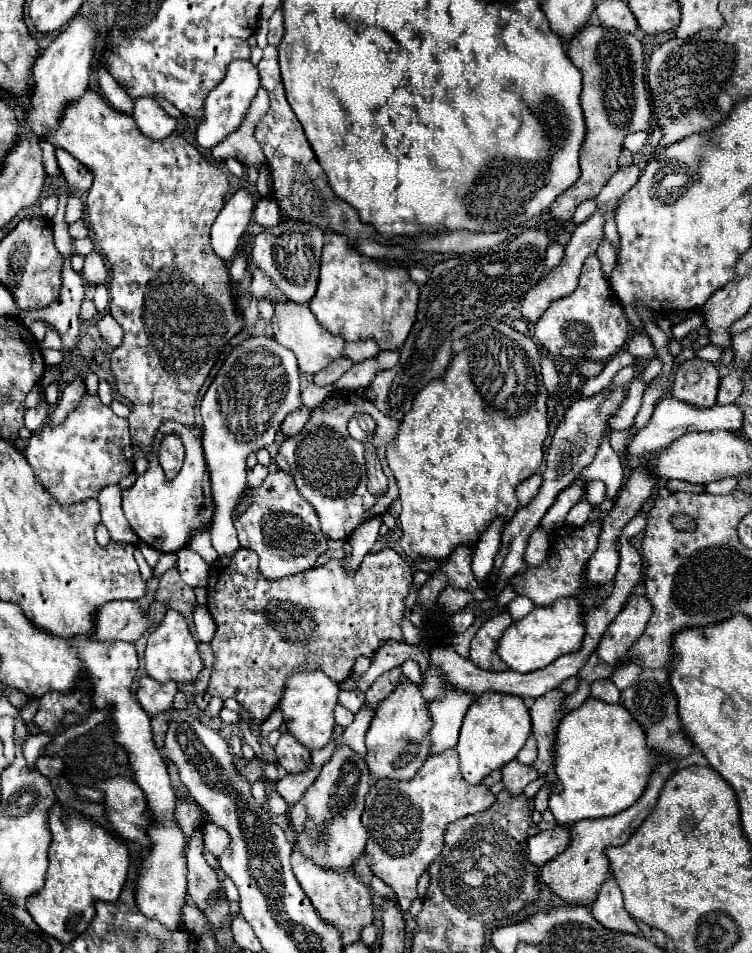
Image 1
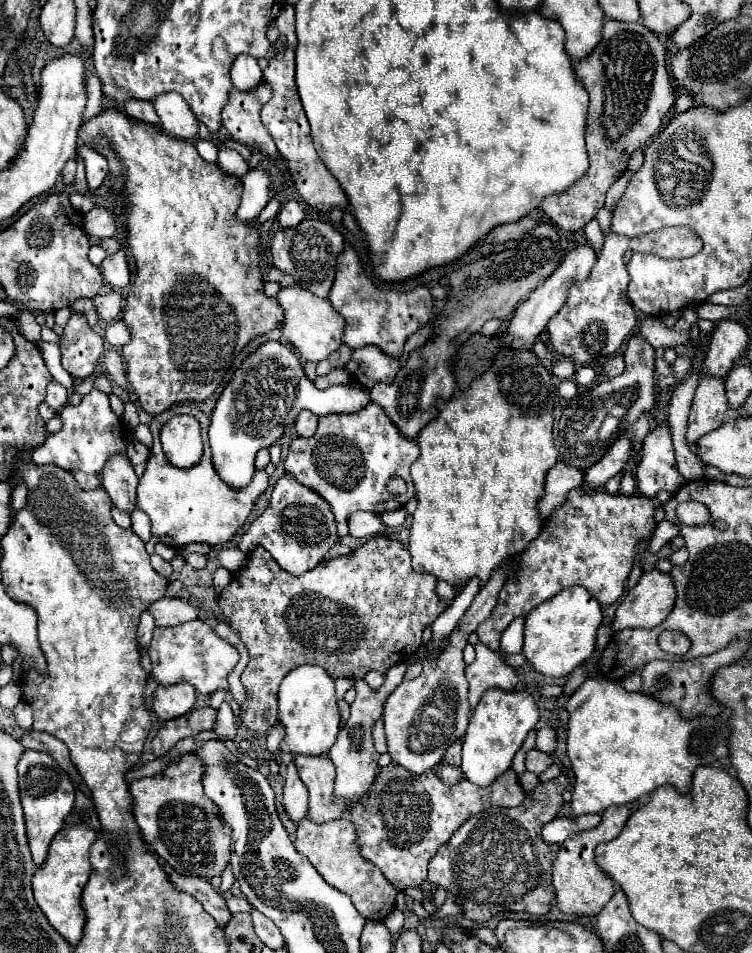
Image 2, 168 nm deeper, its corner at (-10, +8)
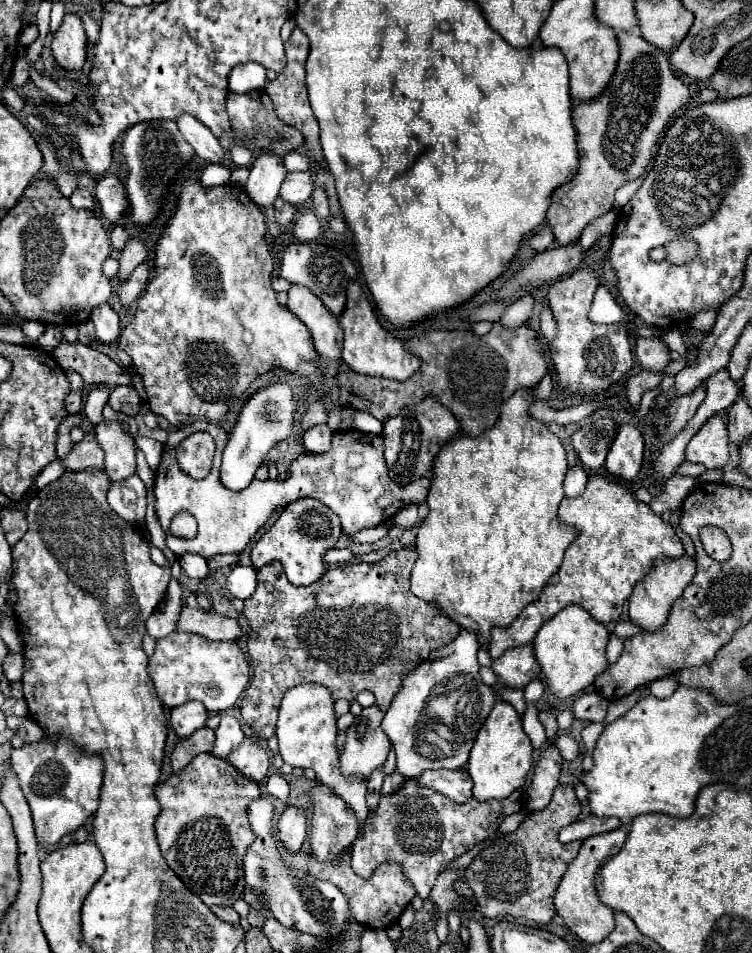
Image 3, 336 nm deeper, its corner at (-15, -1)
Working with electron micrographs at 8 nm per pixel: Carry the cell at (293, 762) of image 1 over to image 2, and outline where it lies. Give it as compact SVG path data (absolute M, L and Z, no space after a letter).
M293 755L295 767L299 771L301 781L309 789L309 817L315 823L325 823L333 819L341 819L349 809L343 801L333 803L333 781L335 767L327 755Z

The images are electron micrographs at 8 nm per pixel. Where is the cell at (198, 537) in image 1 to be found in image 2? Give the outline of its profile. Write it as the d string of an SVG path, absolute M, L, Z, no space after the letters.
M221 549L219 555L217 555L219 563L221 563L225 569L229 569L229 571L241 569L241 567L245 565L245 557L247 557L247 555L245 555L241 549Z

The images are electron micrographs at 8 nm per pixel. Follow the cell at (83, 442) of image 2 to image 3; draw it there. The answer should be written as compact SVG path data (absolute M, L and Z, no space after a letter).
M86 434L86 438L74 446L74 450L62 458L68 470L84 470L84 468L104 468L104 450L96 442L94 434Z

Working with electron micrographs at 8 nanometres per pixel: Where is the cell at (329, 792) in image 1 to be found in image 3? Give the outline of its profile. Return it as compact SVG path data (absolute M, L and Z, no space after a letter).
M378 706L364 708L346 730L348 740L340 756L340 770L344 776L362 774L368 778L372 770L384 766L390 752L390 738L380 728L384 712Z

